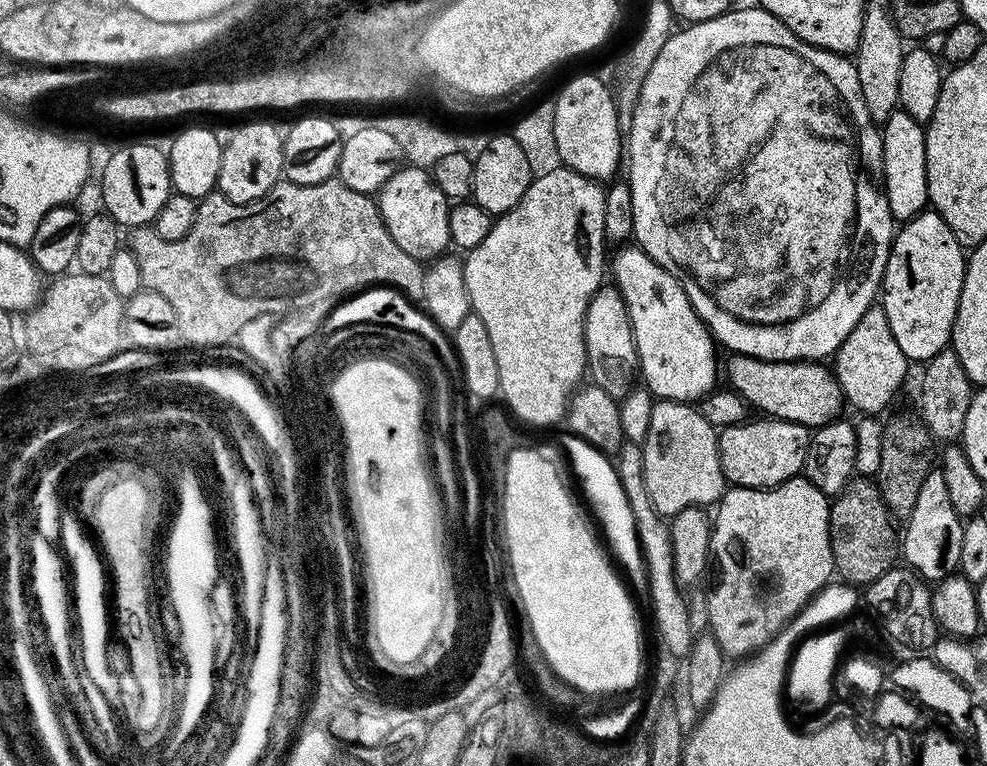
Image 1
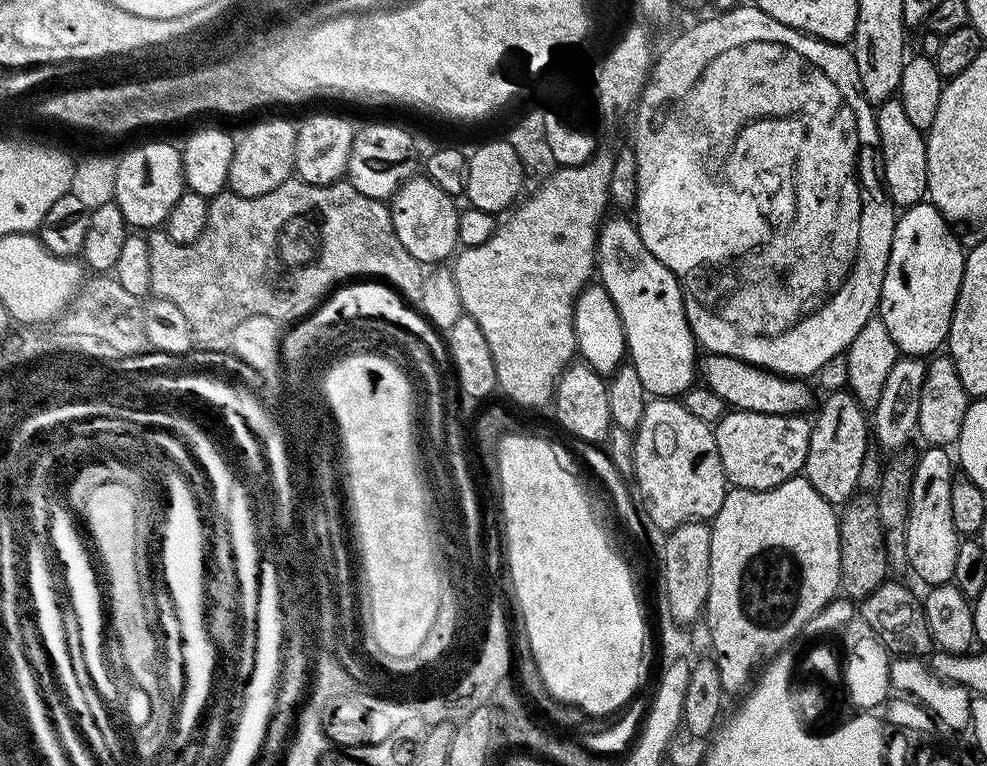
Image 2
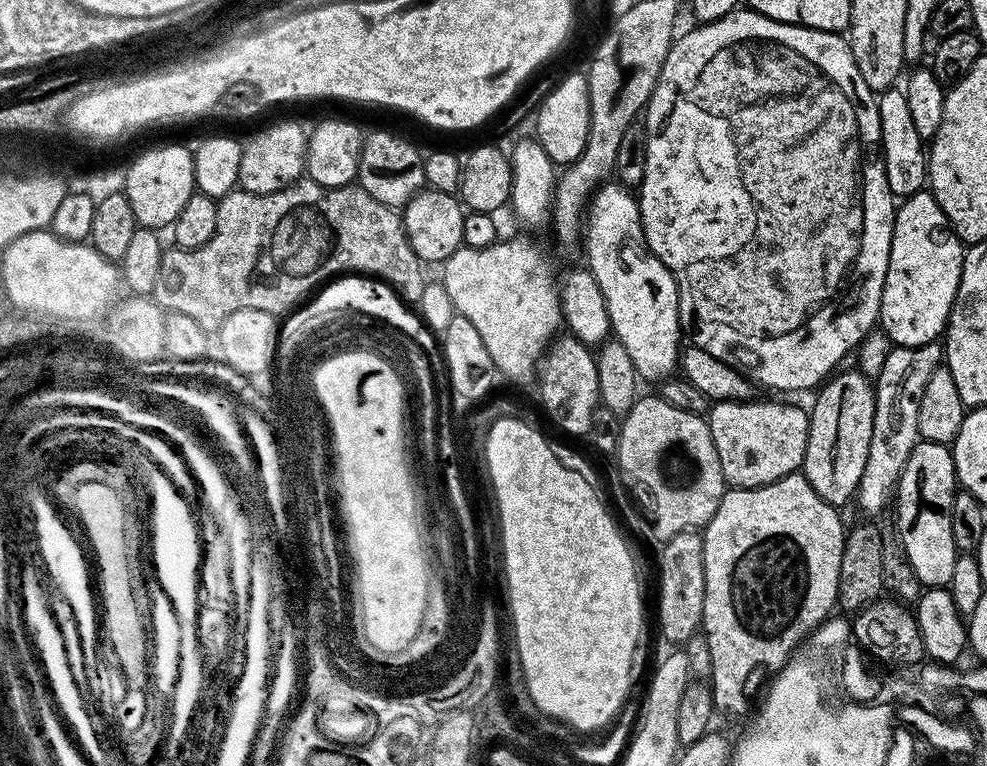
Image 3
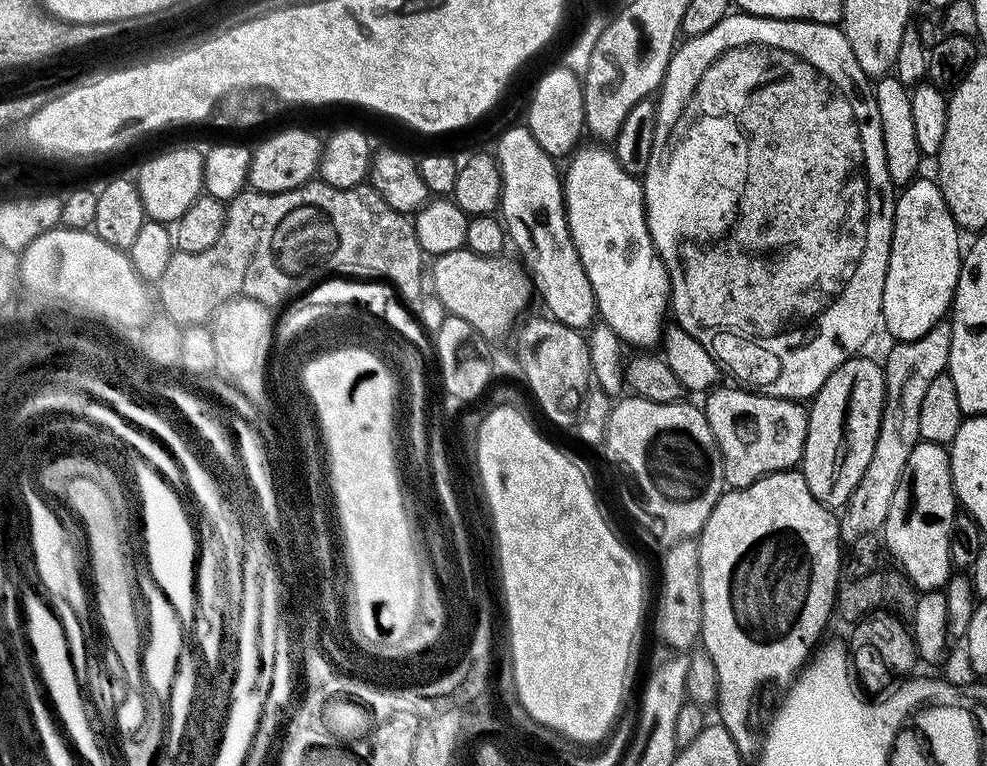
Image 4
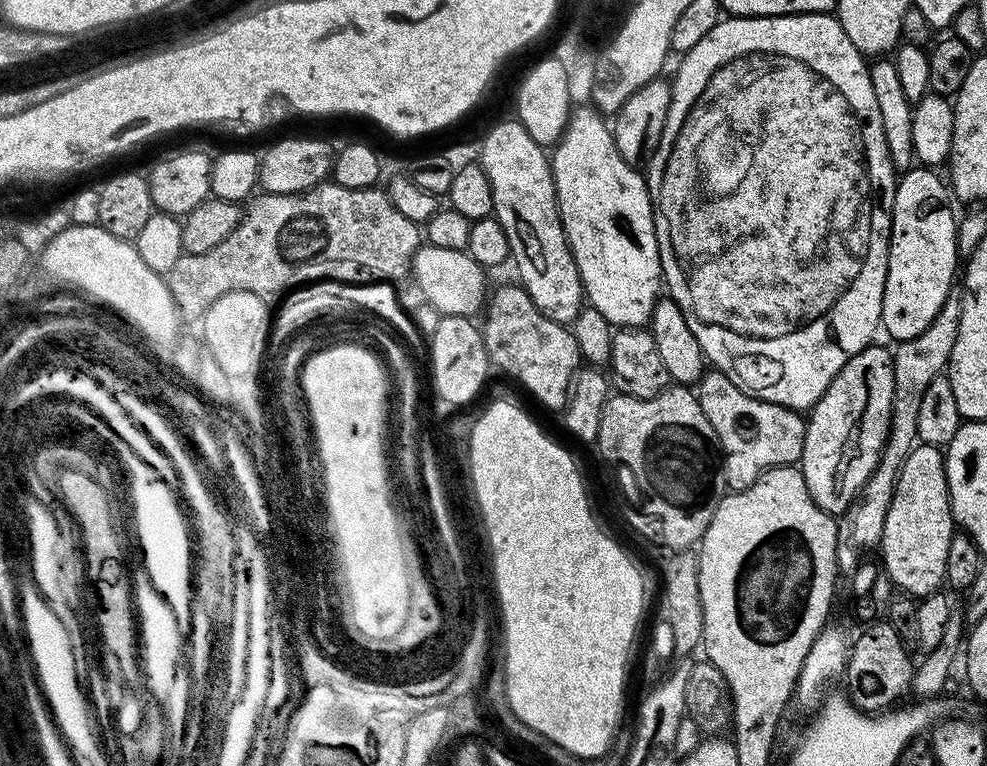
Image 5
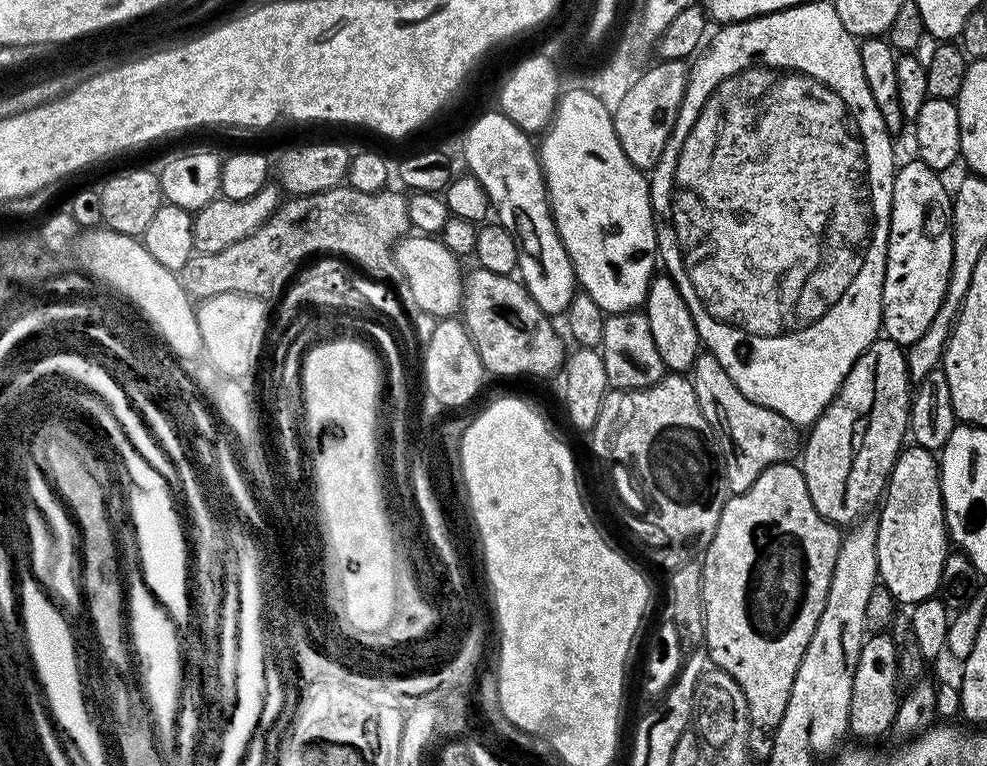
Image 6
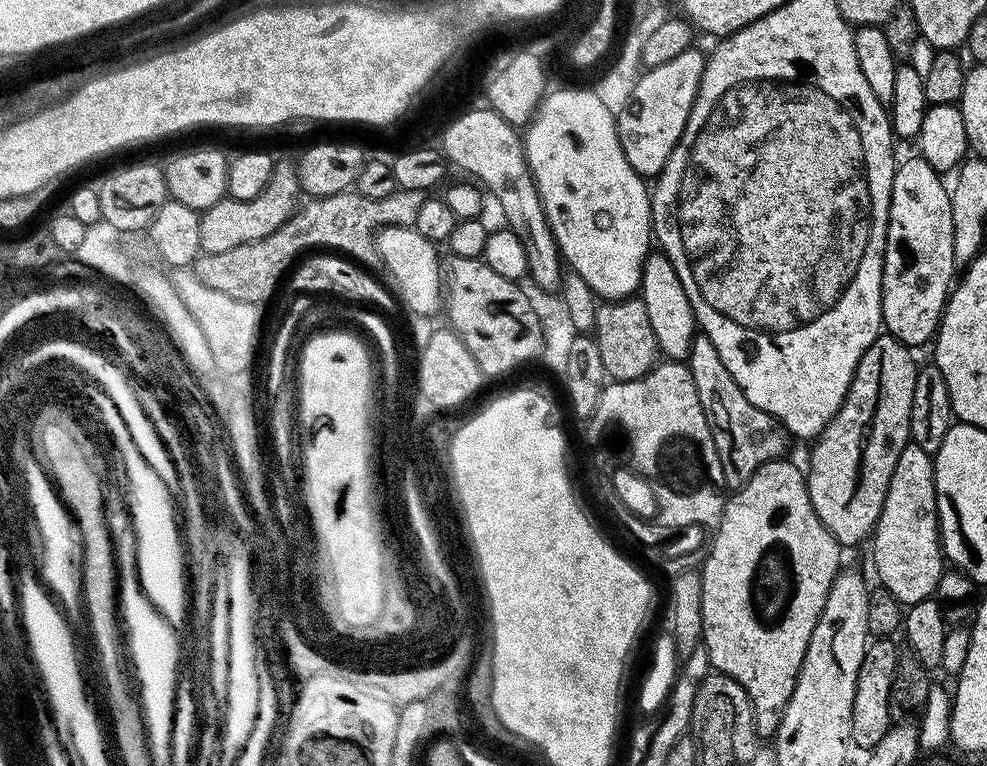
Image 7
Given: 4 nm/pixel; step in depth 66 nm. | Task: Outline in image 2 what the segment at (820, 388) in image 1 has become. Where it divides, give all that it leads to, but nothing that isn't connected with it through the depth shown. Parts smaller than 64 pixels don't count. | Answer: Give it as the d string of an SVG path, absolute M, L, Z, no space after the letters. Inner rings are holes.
M708 354L703 357L702 384L703 387L714 390L714 394L718 394L718 398L722 398L725 405L741 412L794 416L807 413L808 403L812 400L812 392L804 385L807 383L803 379L779 376L777 372L759 368L726 354Z

